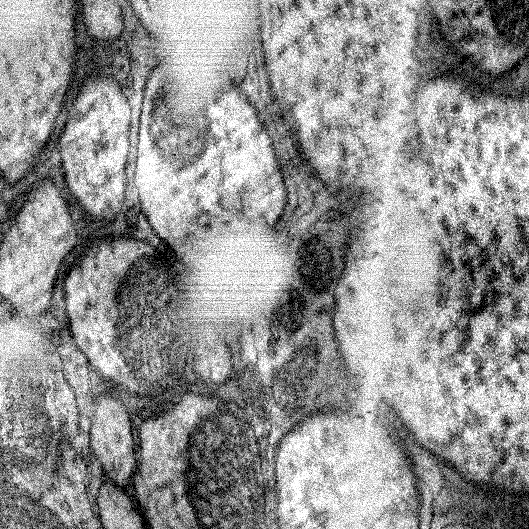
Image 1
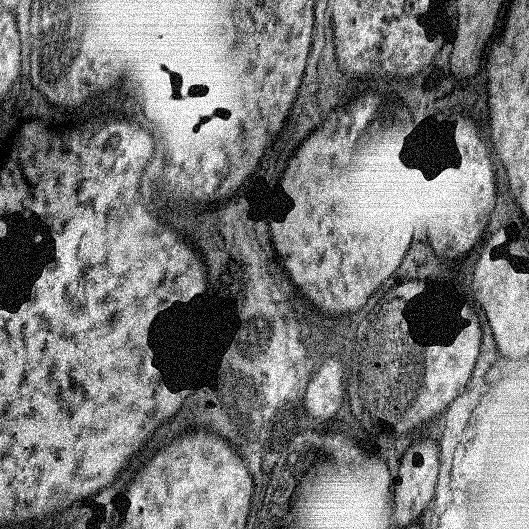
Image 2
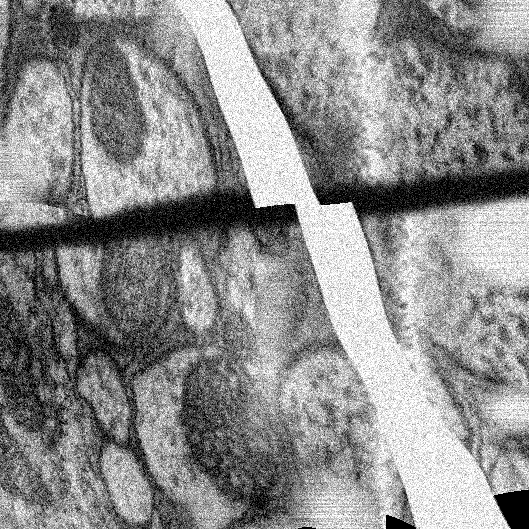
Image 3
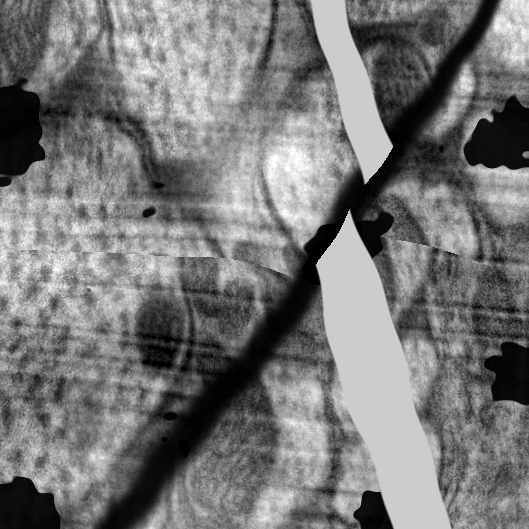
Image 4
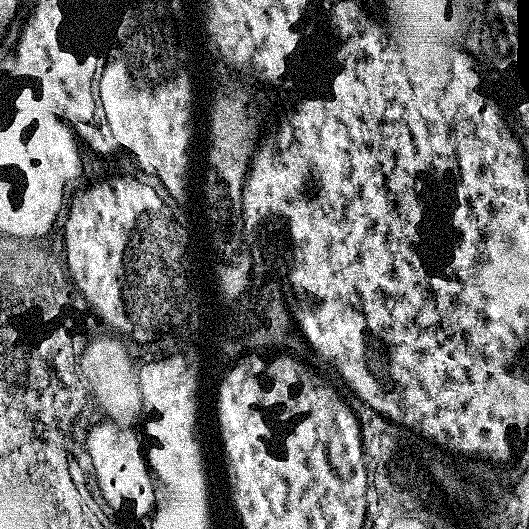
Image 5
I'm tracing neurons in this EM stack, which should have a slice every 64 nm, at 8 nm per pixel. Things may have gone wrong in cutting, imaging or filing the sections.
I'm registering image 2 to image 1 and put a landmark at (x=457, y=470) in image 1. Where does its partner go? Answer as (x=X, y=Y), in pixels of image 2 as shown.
(x=72, y=512)

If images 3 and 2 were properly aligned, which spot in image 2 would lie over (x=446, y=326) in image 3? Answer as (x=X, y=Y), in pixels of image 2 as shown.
(x=113, y=445)

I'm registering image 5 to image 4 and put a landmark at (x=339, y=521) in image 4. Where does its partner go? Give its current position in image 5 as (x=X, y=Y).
(x=146, y=516)

